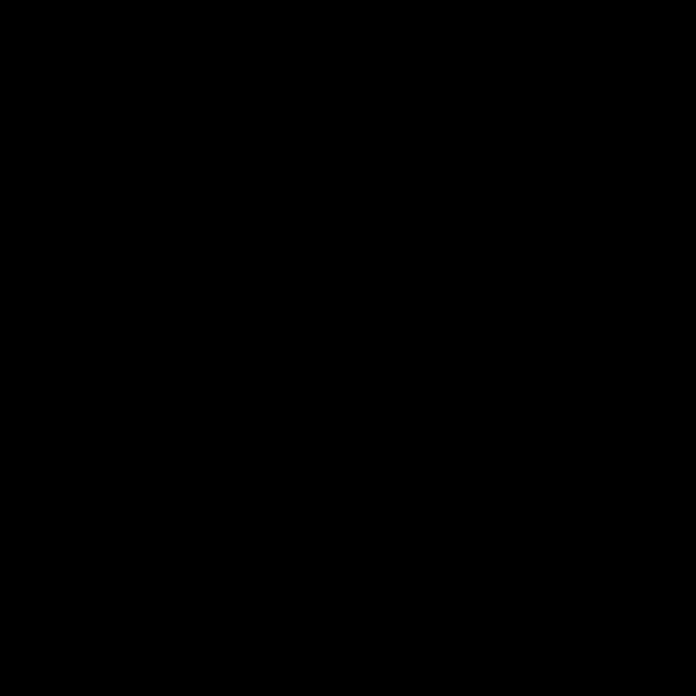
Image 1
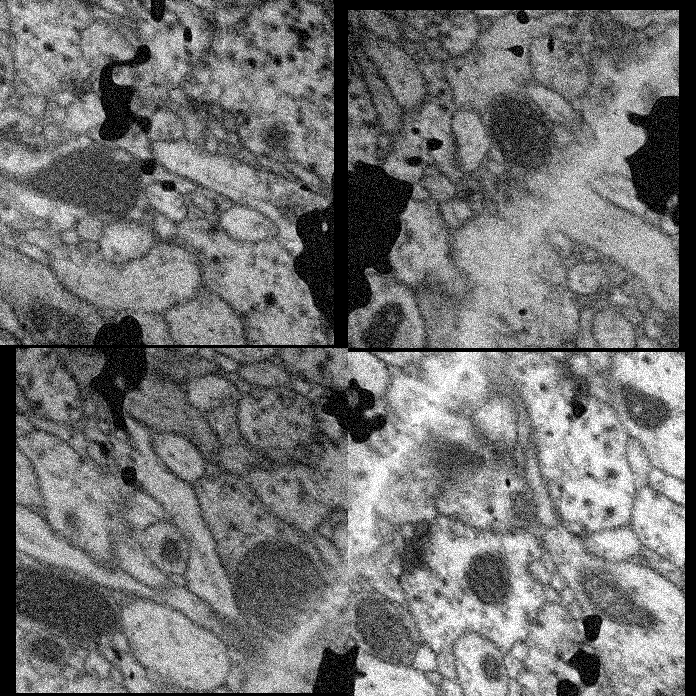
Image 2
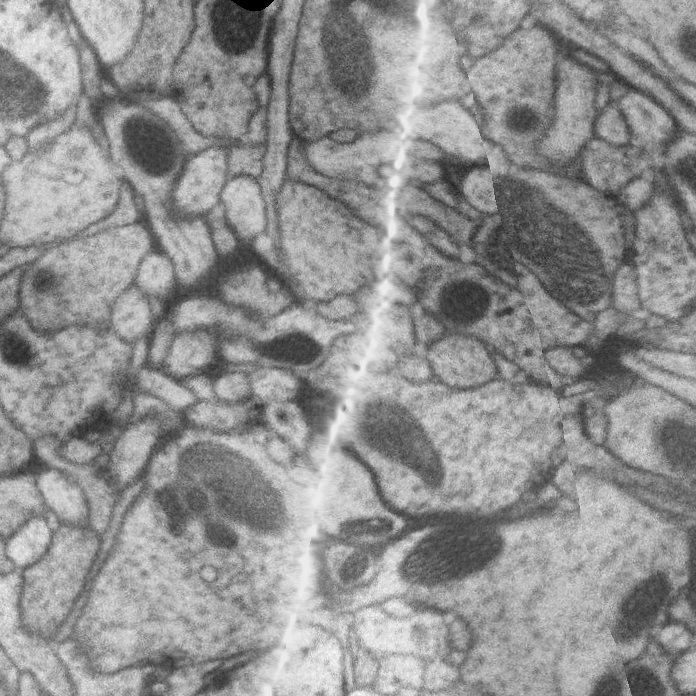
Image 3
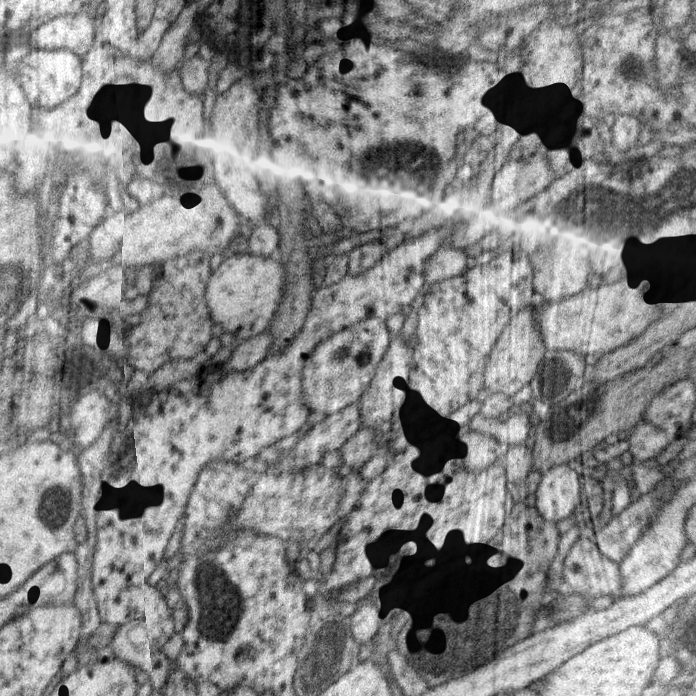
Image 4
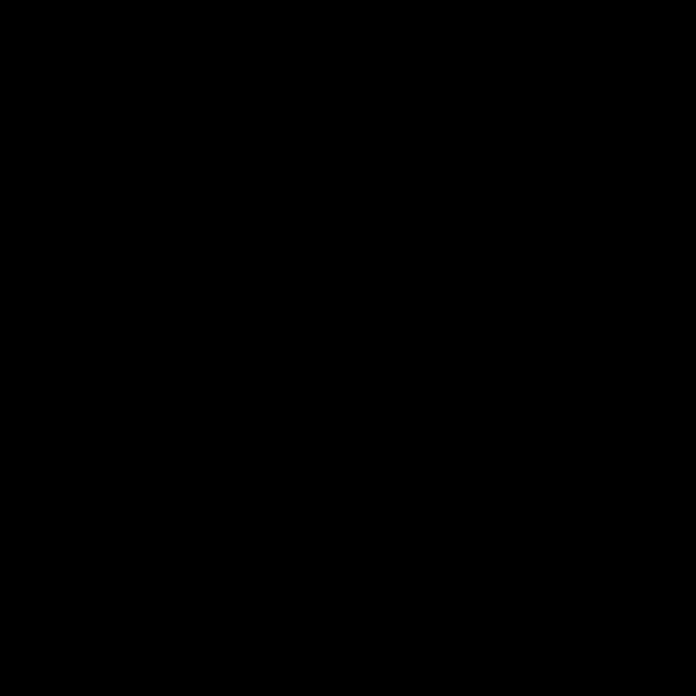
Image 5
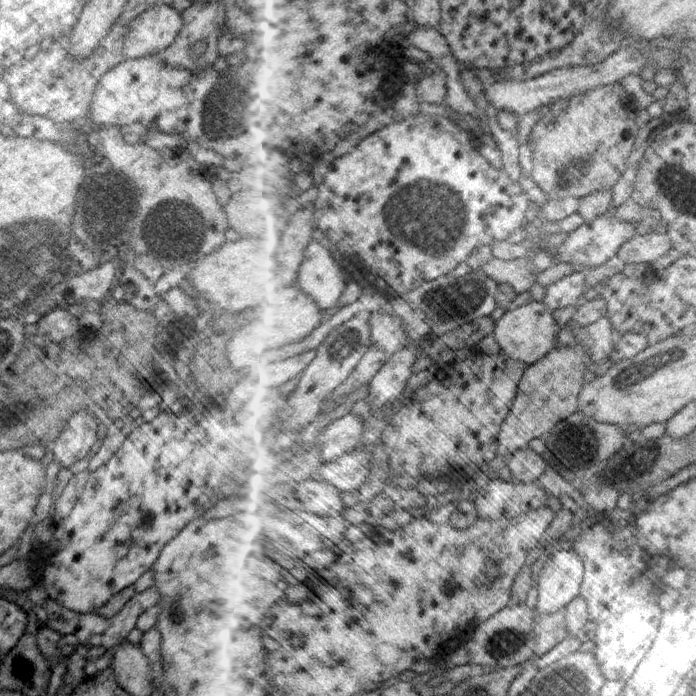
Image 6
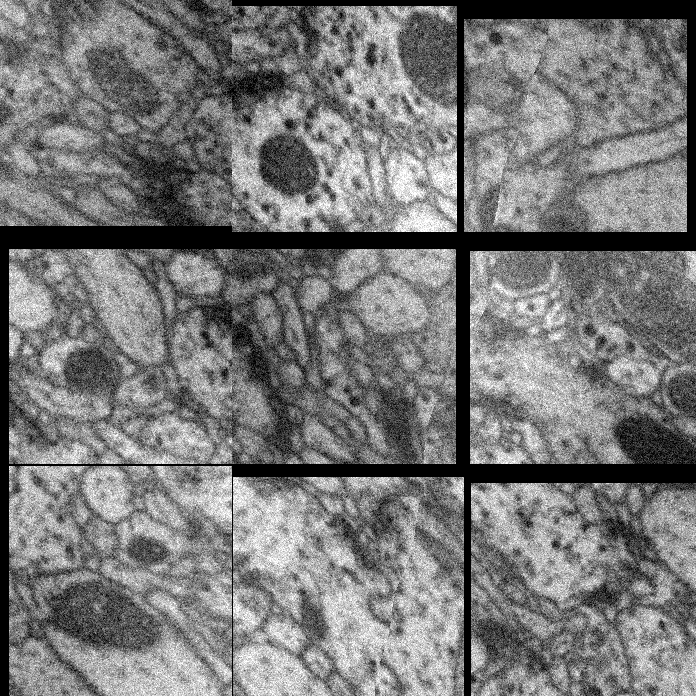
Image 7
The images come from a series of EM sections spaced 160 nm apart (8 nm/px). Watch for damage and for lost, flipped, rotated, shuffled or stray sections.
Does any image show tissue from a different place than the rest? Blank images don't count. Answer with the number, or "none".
3

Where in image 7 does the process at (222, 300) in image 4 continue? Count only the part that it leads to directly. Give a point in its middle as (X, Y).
(388, 307)

